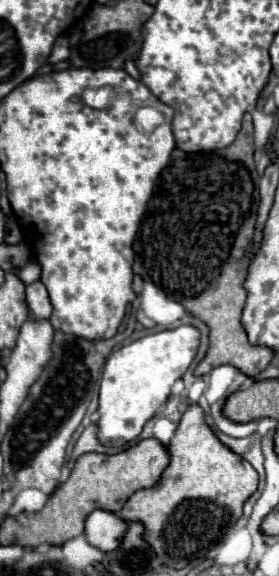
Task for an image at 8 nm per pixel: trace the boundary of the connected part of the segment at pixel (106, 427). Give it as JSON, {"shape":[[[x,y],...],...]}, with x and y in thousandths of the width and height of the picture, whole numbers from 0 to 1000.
{"shape":[[[645,566],[631,573],[530,580],[401,611],[373,635],[351,684],[351,764],[366,771],[473,767],[502,757],[509,740],[602,694],[616,667],[688,632],[710,611],[710,583],[695,566]]]}

